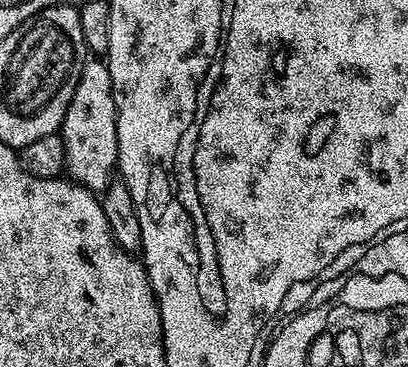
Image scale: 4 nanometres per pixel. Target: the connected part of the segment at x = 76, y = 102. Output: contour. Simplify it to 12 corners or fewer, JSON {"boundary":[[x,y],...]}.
{"boundary":[[87,58],[64,113],[65,174],[105,192],[116,175],[116,101]]}

